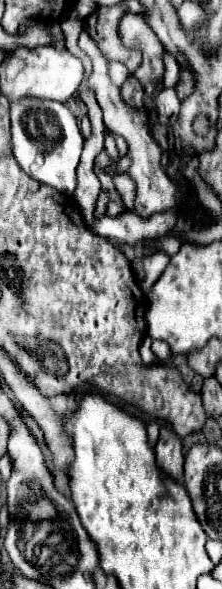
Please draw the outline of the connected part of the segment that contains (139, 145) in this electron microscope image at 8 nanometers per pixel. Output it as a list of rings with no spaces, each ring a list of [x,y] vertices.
[[[81,31],[79,35],[79,49],[91,59],[93,63],[93,71],[87,79],[87,87],[93,91],[99,107],[103,109],[103,121],[105,127],[121,137],[125,137],[125,141],[129,143],[129,157],[131,157],[131,167],[129,167],[129,175],[135,179],[137,183],[137,201],[135,201],[135,211],[143,217],[149,217],[153,213],[163,213],[163,211],[177,211],[179,199],[177,199],[177,185],[165,175],[165,171],[159,165],[159,157],[161,157],[161,149],[157,147],[157,143],[153,141],[153,137],[147,131],[147,115],[135,107],[129,105],[127,101],[121,99],[119,87],[115,87],[109,79],[109,59],[101,53],[101,49],[97,47],[97,43],[85,33]]]

